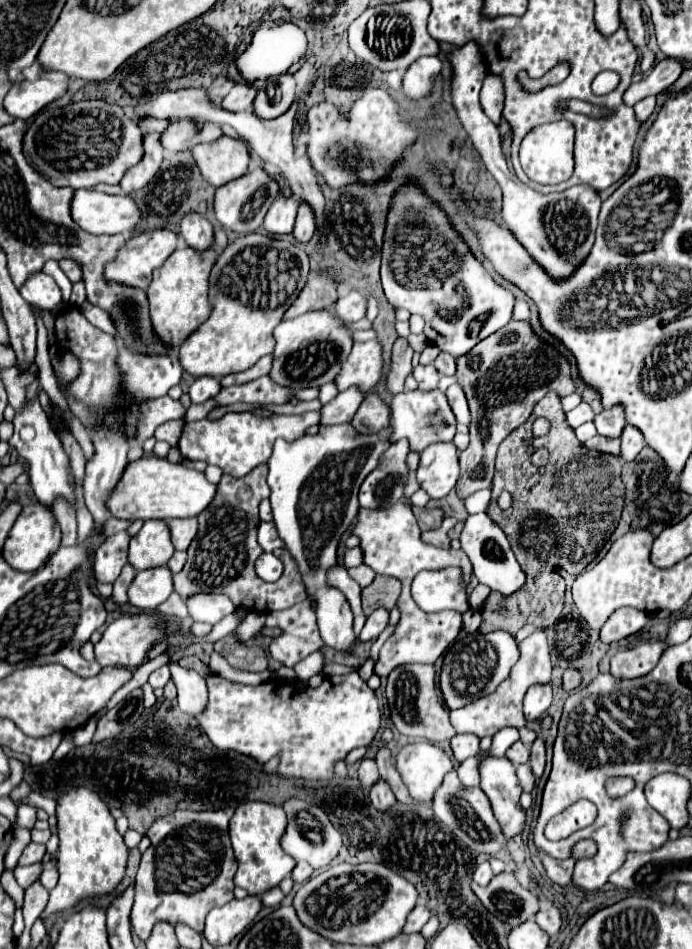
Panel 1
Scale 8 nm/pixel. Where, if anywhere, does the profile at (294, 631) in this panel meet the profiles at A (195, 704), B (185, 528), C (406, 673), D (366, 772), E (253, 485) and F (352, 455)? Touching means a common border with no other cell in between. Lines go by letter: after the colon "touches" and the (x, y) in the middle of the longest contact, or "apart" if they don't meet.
A: apart
B: apart
C: apart
D: apart
E: touches (288, 608)
F: touches (318, 628)

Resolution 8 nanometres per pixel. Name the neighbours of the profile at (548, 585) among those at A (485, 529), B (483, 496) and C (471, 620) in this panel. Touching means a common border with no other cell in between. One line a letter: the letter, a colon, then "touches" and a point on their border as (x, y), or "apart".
A: touches (514, 555)
B: touches (490, 500)
C: touches (482, 620)

